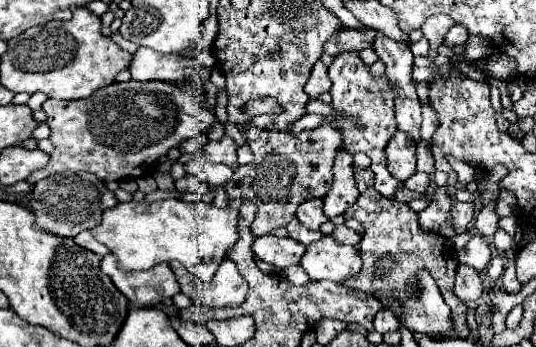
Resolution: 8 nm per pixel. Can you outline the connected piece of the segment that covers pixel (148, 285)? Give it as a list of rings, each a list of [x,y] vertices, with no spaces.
[[[106,255],[100,261],[100,269],[112,279],[112,283],[128,297],[134,307],[152,307],[162,299],[180,293],[178,281],[166,263],[160,263],[148,271],[122,273],[116,267],[116,259]]]

